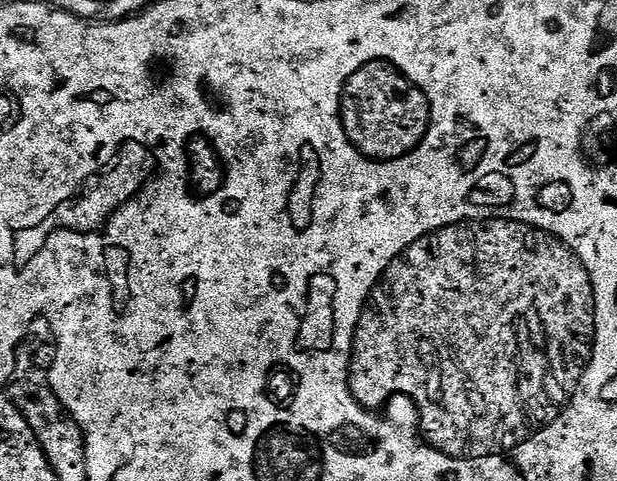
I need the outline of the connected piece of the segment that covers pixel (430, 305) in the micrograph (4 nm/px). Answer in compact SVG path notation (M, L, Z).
M504 218L466 220L445 226L435 234L428 234L411 244L387 267L365 309L353 337L353 359L349 365L349 387L361 406L380 411L390 398L405 394L417 405L419 430L424 441L452 458L486 458L492 454L508 455L537 431L557 419L569 405L585 369L593 355L595 336L595 296L587 268L565 246L546 230L528 226L525 222L510 222Z

